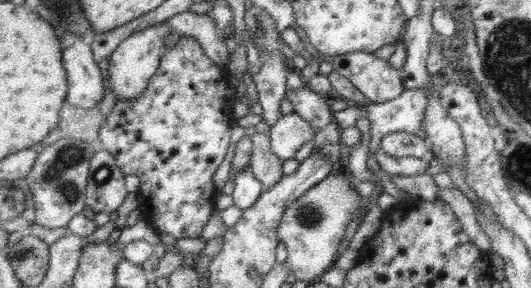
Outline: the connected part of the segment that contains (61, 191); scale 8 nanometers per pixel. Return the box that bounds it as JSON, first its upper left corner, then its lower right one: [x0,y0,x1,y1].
[25,138,95,228]

